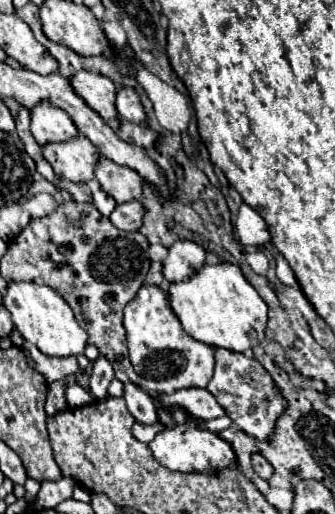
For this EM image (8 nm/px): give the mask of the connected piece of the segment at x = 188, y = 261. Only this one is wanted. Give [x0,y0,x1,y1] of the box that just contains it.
[163,241,205,281]

